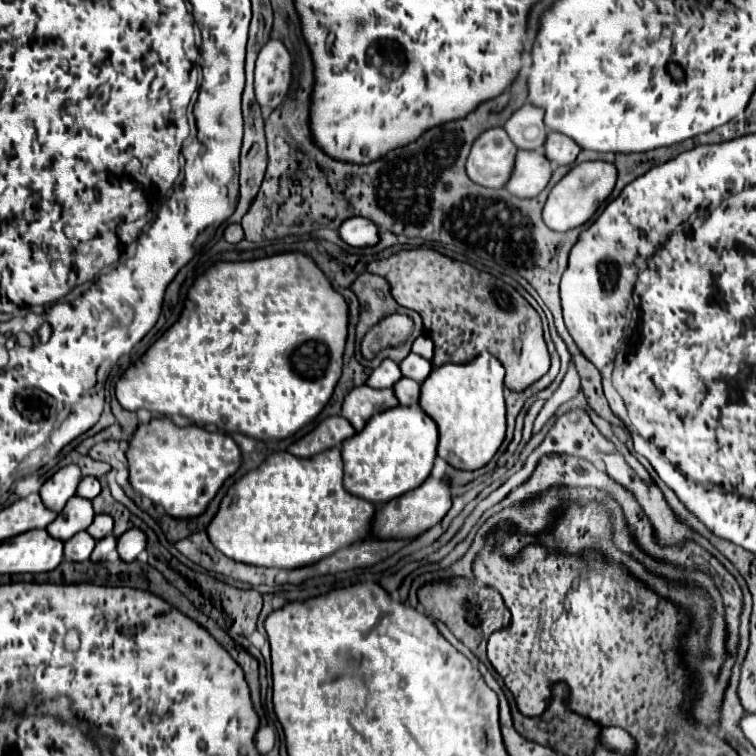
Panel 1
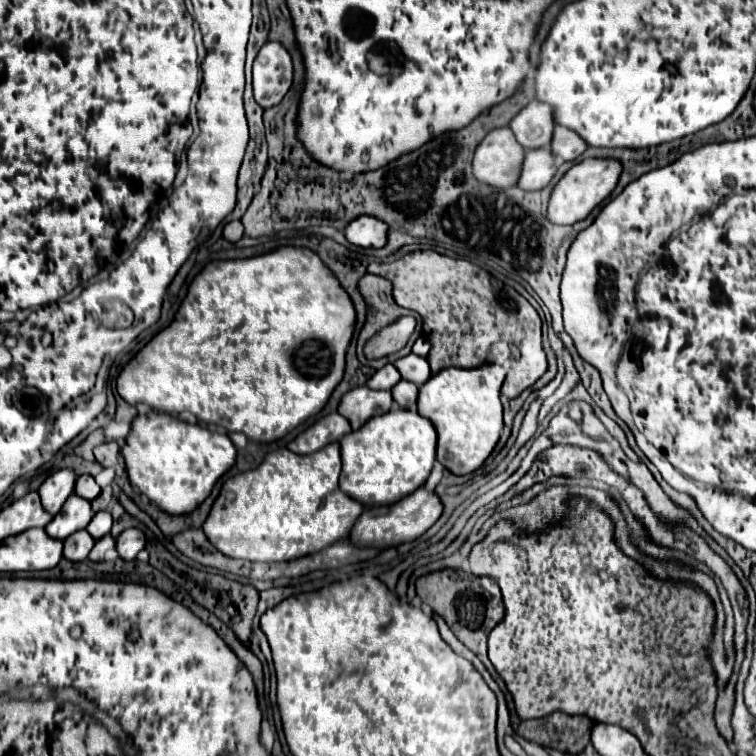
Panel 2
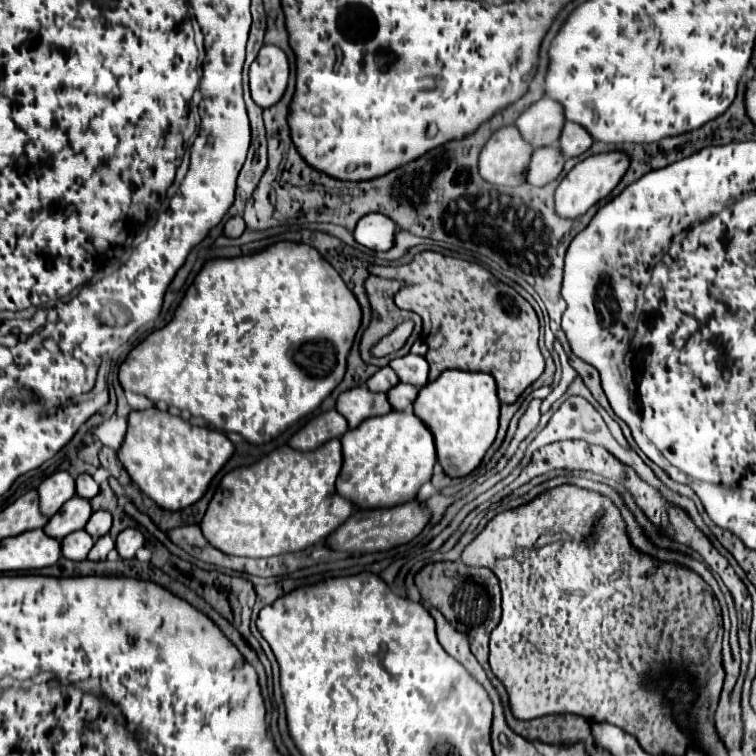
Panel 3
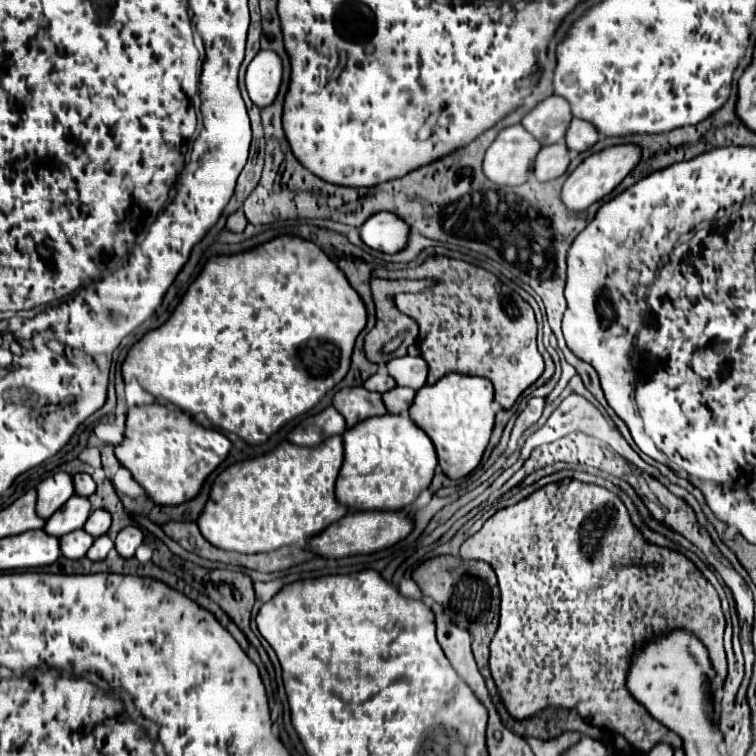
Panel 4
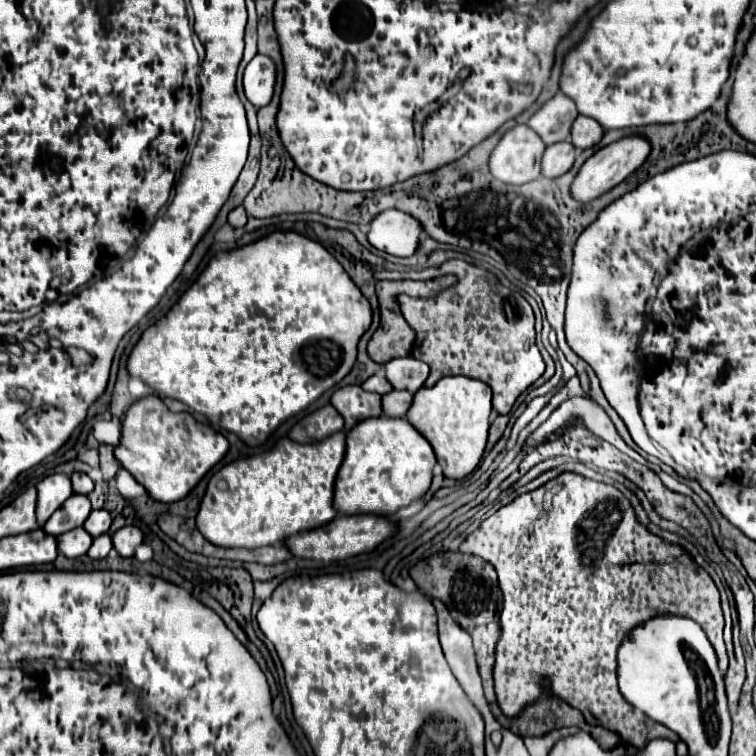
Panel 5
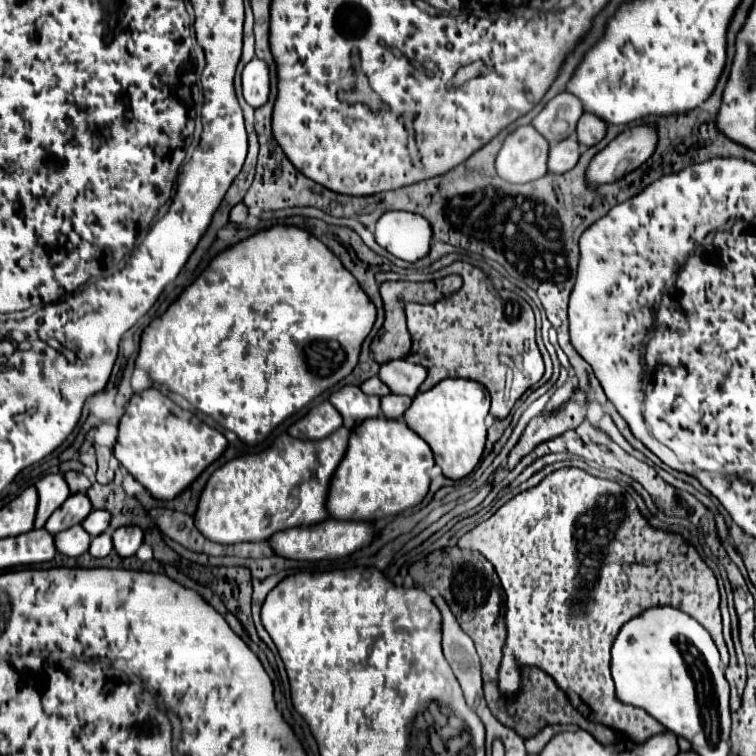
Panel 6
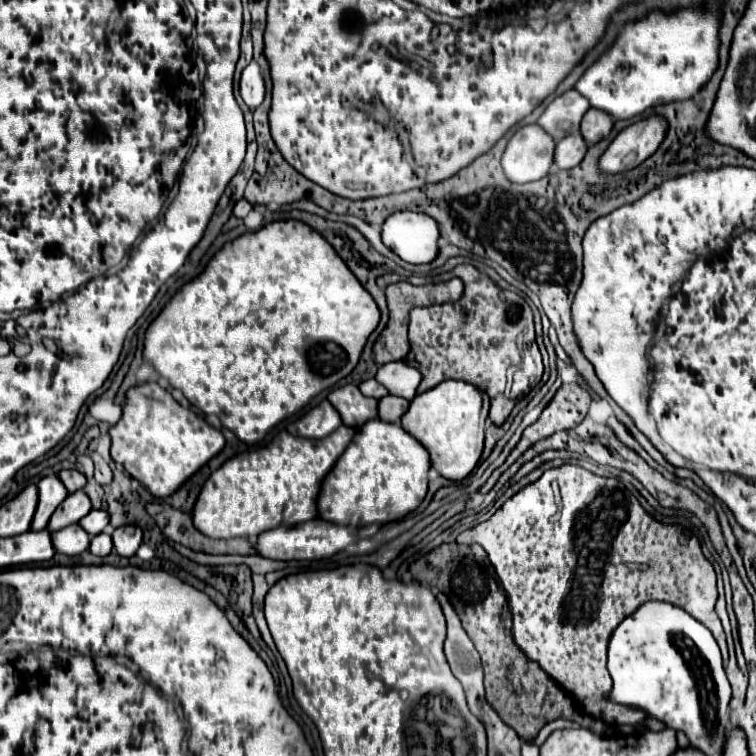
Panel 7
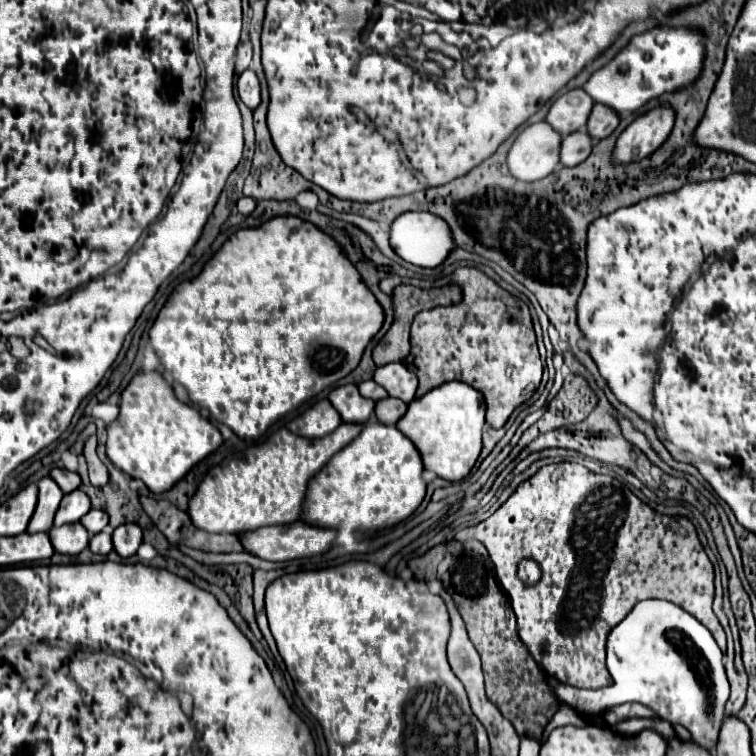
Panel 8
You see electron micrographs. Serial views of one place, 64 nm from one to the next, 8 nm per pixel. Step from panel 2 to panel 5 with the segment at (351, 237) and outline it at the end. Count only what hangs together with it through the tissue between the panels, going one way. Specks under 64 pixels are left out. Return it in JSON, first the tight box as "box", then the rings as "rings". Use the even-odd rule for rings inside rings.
{"box":[368,210,422,256],"rings":[[[384,210],[372,222],[368,230],[368,242],[392,256],[410,256],[420,240],[422,226],[408,214],[398,210]]]}

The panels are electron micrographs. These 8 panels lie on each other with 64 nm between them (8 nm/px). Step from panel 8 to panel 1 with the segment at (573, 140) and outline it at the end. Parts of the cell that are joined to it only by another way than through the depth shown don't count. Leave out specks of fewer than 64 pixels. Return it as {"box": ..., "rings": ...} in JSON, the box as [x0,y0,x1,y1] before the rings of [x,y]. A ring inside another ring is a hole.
{"box":[506,150,552,198],"rings":[[[518,150],[514,170],[506,182],[506,190],[516,198],[536,198],[550,182],[552,168],[540,150]]]}

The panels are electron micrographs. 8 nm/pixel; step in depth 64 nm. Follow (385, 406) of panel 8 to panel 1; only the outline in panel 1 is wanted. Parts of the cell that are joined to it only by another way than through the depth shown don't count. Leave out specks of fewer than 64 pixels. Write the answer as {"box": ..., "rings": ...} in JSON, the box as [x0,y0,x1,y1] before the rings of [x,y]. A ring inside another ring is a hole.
{"box":[394,378,420,406],"rings":[[[400,378],[394,384],[394,392],[398,396],[398,402],[402,406],[410,406],[410,404],[418,404],[420,398],[420,384],[410,380],[410,378]]]}

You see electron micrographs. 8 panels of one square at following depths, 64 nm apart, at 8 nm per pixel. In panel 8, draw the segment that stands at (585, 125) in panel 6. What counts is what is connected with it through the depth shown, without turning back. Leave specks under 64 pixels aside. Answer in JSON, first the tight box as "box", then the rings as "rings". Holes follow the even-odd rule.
{"box":[588,106,618,142],"rings":[[[596,106],[592,108],[590,116],[588,116],[588,136],[598,142],[606,136],[610,136],[618,126],[618,114],[614,110],[608,110],[608,106]]]}

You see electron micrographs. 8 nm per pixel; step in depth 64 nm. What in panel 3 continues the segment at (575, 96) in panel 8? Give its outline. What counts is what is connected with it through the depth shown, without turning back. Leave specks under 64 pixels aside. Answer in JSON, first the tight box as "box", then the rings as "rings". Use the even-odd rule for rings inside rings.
{"box":[514,98,564,148],"rings":[[[542,98],[532,106],[528,106],[514,122],[522,138],[534,148],[556,146],[556,138],[560,136],[562,124],[564,116],[560,104],[548,98]]]}

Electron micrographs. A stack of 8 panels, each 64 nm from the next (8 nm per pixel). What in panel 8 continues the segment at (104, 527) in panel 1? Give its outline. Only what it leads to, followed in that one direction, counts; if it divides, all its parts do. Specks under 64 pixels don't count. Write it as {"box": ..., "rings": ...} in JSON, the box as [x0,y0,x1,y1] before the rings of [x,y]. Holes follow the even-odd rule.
{"box":[80,508,108,536],"rings":[[[92,508],[80,522],[82,522],[84,528],[88,530],[88,534],[94,536],[94,534],[102,532],[102,528],[108,524],[108,514],[106,514],[104,510],[94,510],[94,508]]]}

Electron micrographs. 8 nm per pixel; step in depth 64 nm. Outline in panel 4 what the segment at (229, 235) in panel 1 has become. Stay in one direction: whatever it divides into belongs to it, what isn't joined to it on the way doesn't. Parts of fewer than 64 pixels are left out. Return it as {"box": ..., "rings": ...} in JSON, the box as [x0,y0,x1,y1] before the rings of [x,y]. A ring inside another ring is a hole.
{"box":[226,210,248,232],"rings":[[[238,210],[238,212],[234,212],[234,214],[230,214],[228,216],[228,222],[226,222],[226,230],[230,230],[230,232],[244,232],[244,228],[246,228],[246,224],[248,224],[248,220],[244,218],[244,212],[242,210]]]}

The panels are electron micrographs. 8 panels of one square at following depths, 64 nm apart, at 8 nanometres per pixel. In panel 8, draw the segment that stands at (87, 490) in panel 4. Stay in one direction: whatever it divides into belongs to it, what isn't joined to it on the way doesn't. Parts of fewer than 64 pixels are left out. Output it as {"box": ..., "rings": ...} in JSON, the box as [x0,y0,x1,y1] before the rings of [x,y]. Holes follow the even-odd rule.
{"box":[50,468,82,494],"rings":[[[54,468],[50,472],[50,476],[58,482],[58,486],[68,494],[68,492],[74,492],[76,488],[80,488],[82,480],[78,476],[78,472],[70,472],[70,470],[64,470],[64,468]]]}

